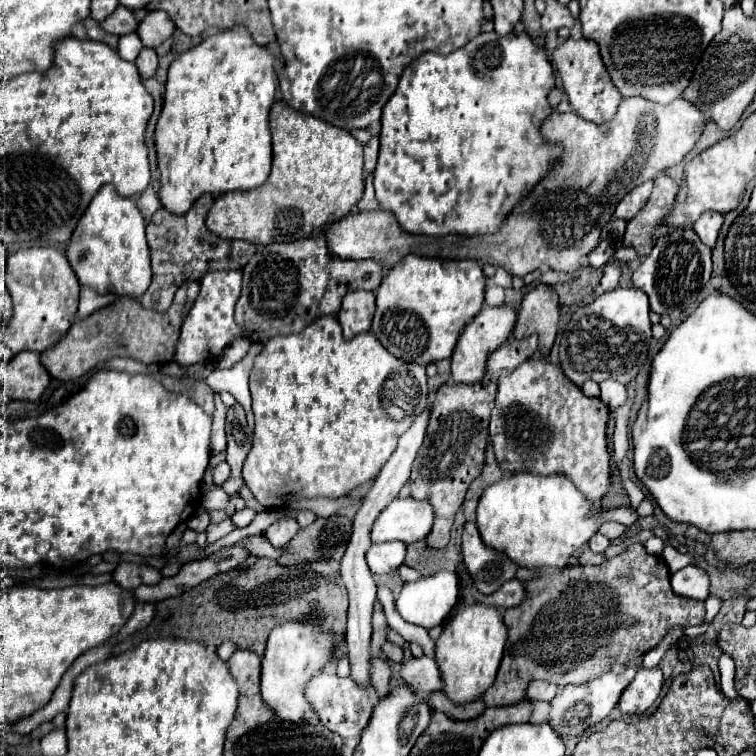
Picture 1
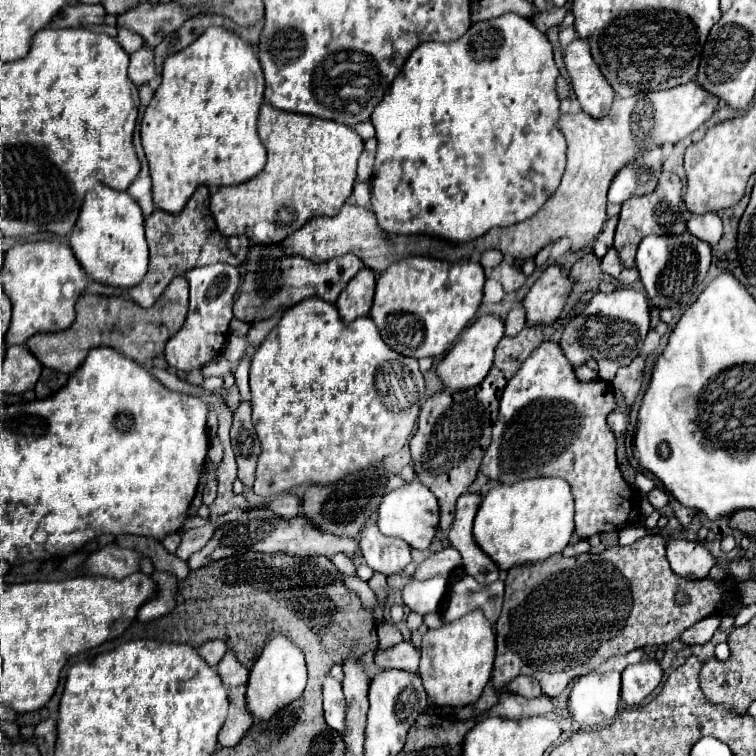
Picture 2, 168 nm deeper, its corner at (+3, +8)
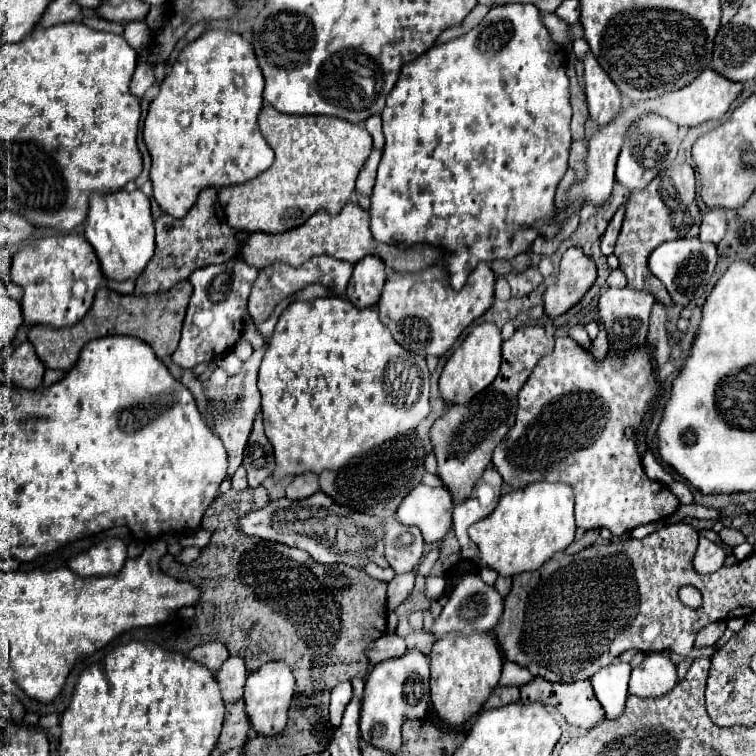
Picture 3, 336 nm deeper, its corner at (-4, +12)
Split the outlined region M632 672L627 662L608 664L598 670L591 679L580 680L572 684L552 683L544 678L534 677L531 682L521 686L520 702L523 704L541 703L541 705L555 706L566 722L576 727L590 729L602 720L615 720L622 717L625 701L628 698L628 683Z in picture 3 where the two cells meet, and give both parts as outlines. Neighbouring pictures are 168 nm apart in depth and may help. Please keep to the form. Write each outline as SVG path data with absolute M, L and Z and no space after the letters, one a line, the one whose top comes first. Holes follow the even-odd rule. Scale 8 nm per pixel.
M627 662L608 664L591 676L591 686L607 720L622 717L628 698L628 683L632 672Z
M534 677L531 682L521 686L520 702L555 706L568 724L587 730L605 719L604 710L595 697L590 679L561 684Z

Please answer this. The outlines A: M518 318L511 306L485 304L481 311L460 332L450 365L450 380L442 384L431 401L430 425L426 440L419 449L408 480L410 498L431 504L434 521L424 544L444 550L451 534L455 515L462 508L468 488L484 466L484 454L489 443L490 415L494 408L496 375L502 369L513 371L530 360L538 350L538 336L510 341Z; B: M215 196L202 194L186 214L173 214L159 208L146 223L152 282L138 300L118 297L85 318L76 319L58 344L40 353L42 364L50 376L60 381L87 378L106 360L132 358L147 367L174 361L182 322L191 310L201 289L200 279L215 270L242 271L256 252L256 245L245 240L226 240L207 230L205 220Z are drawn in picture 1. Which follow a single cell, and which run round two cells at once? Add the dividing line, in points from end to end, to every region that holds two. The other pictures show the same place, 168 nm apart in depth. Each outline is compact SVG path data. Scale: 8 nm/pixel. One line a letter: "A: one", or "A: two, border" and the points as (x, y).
A: two, border (509, 340), (497, 347), (486, 358), (484, 371), (480, 379), (472, 382), (450, 380)
B: two, border (199, 281), (187, 279), (174, 293), (170, 305), (161, 312), (145, 307), (136, 300)

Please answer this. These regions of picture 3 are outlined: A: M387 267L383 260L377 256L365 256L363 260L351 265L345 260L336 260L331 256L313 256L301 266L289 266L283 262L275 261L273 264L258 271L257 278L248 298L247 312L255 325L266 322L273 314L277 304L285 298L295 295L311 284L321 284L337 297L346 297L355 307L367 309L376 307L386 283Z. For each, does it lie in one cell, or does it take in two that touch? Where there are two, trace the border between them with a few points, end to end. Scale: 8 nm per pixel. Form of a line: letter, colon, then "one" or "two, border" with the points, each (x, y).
A: two, border (354, 265), (346, 285), (345, 295)

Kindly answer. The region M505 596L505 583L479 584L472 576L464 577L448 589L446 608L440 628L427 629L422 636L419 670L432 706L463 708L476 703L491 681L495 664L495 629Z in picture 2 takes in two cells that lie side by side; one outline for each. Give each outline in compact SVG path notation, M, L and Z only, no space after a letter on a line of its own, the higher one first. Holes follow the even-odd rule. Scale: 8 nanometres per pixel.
M466 574L448 589L448 604L442 610L442 622L452 623L469 615L469 612L480 610L485 620L494 626L500 617L504 596L505 583L500 580L479 584Z
M480 610L440 628L427 629L422 636L419 670L426 694L432 706L463 708L476 703L484 687L491 681L495 664L495 629Z

